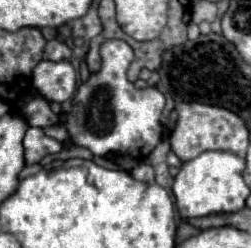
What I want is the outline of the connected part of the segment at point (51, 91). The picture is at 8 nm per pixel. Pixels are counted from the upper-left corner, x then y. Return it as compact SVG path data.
M41 61L33 69L31 85L47 101L69 101L77 89L77 75L69 61Z

